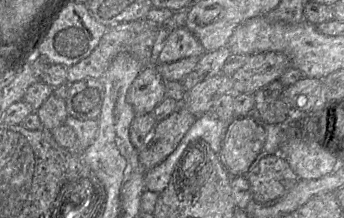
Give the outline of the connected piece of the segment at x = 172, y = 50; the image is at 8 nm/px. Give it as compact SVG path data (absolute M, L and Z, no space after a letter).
M185 27L169 31L158 56L159 63L176 62L191 56L201 57L205 50L199 40Z

